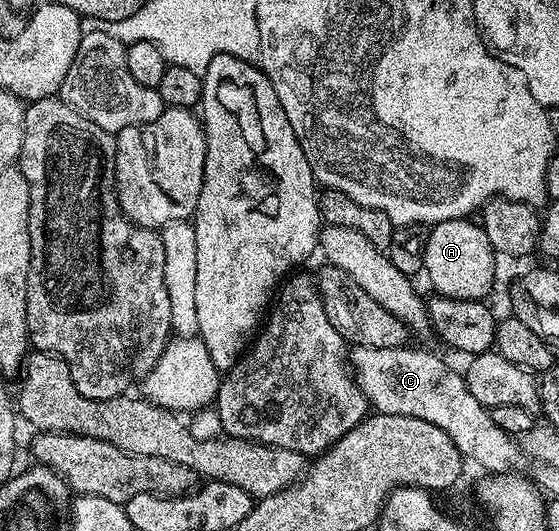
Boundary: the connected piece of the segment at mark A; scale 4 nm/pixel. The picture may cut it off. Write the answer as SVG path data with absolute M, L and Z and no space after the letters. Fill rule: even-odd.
M464 218L462 220L446 220L434 225L428 231L427 245L423 255L423 272L431 279L434 291L441 296L448 296L454 300L483 300L491 292L495 284L495 260L497 253L489 242L485 230L474 219Z

